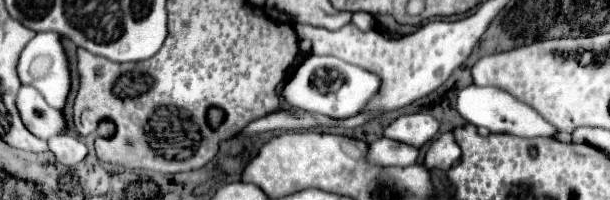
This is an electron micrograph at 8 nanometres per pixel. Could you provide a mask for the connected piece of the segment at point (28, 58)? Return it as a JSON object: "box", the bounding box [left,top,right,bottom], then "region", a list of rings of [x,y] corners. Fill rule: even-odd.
{"box":[17,33,71,109],"region":[[[37,33],[19,55],[17,75],[19,75],[23,85],[35,87],[47,99],[49,105],[53,105],[57,109],[63,109],[67,93],[71,89],[71,77],[69,77],[67,57],[65,57],[65,51],[61,47],[59,35],[57,33]]]}

